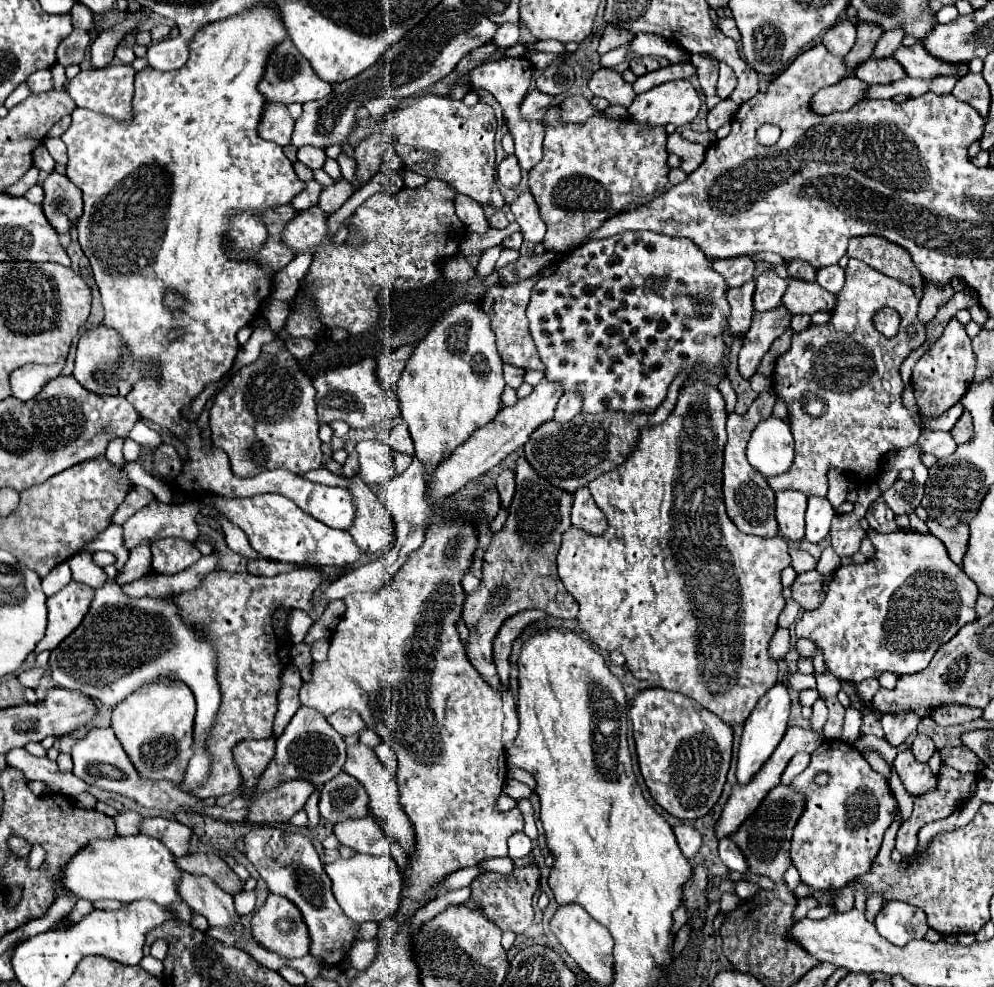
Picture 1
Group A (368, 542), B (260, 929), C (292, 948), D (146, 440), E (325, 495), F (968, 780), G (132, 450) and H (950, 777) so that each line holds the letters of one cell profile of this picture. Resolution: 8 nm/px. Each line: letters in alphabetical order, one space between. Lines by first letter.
A
B C
D
E
F H
G

